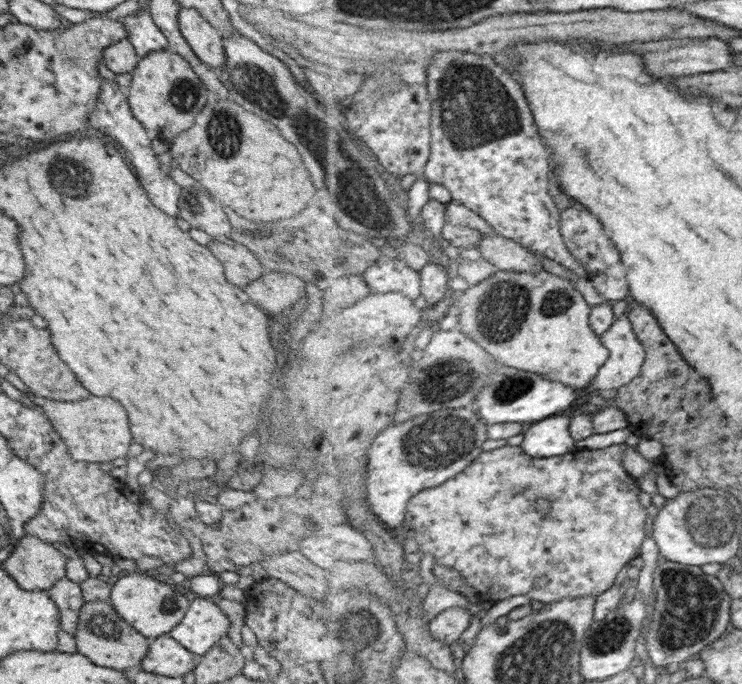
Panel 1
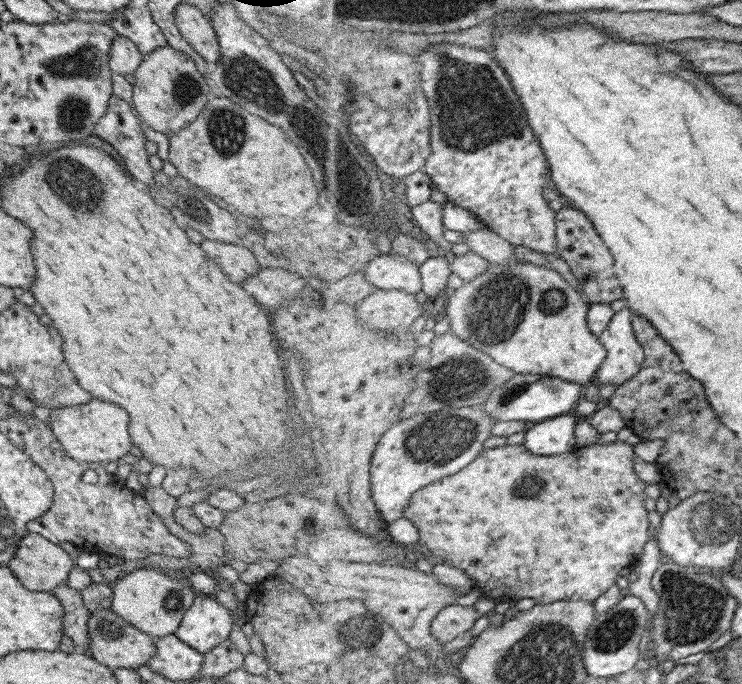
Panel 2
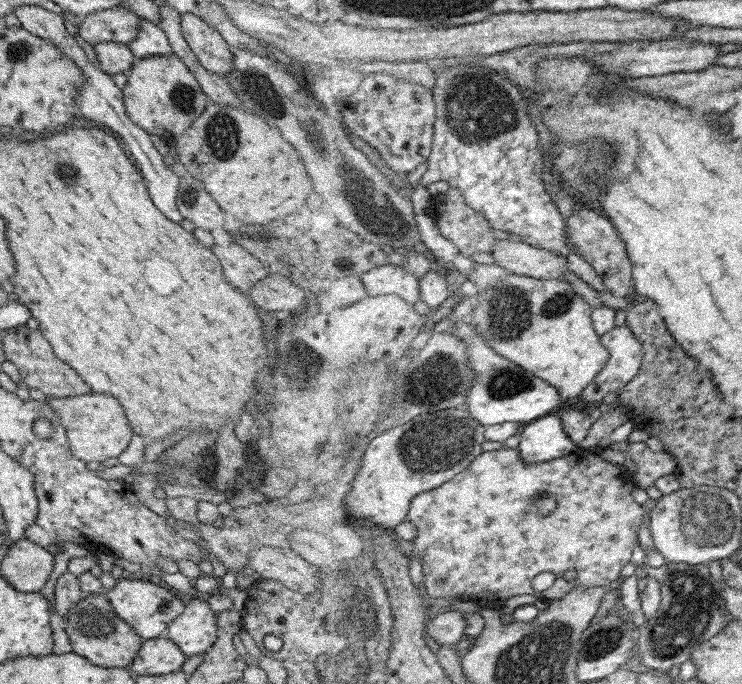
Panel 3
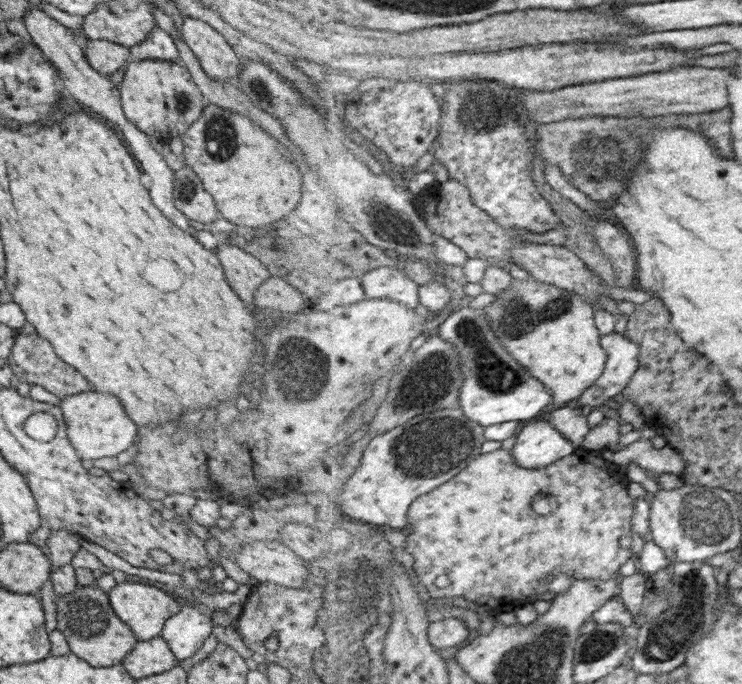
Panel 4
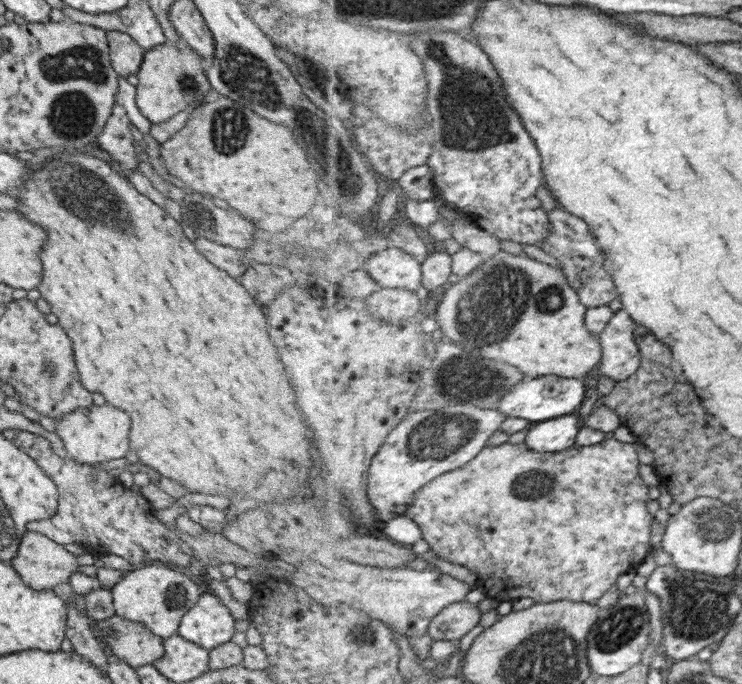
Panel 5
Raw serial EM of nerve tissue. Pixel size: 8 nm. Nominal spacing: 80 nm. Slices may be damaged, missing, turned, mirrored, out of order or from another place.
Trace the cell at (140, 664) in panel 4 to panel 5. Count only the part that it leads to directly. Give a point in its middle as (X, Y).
(181, 661)

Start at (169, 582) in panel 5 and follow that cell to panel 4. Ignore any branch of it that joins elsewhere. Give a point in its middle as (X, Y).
(143, 608)

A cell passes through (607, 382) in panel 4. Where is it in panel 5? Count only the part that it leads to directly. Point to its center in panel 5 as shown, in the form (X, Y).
(622, 356)

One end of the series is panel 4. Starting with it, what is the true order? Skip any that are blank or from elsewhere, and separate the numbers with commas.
4, 3, 1, 2, 5

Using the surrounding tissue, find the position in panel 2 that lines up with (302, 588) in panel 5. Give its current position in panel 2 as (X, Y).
(302, 588)

